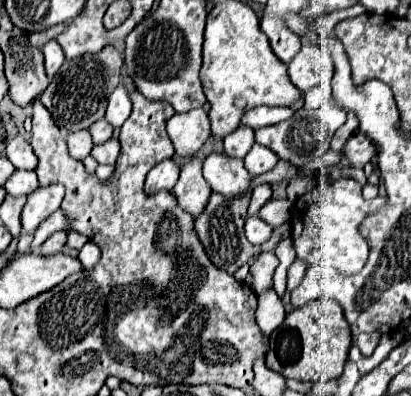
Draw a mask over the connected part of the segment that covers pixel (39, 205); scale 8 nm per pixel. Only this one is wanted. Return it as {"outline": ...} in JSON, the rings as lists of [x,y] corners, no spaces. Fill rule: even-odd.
{"outline":[[[52,184],[48,188],[36,188],[22,210],[22,228],[32,234],[40,222],[44,222],[50,214],[54,214],[64,198],[64,186]]]}

